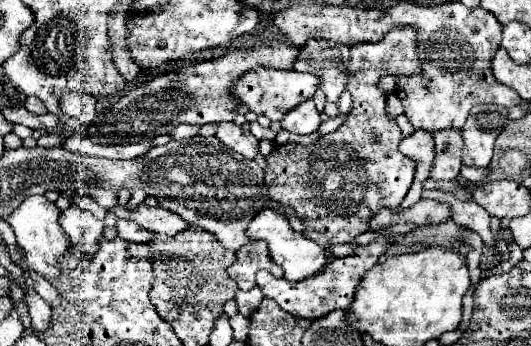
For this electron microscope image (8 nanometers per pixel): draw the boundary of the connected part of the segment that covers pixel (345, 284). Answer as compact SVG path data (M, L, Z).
M383 236L383 238L373 240L369 246L359 248L357 254L351 254L351 256L345 256L345 258L337 258L337 260L329 262L321 274L317 274L313 278L307 278L307 280L303 280L299 284L289 284L283 278L273 278L267 270L259 270L257 272L257 286L261 288L263 296L273 298L283 310L287 310L289 314L299 316L299 318L315 320L315 318L327 316L329 312L333 312L337 308L345 310L345 308L351 306L353 290L361 282L363 274L369 268L373 268L377 264L377 260L387 252L387 240L391 240L391 236Z

